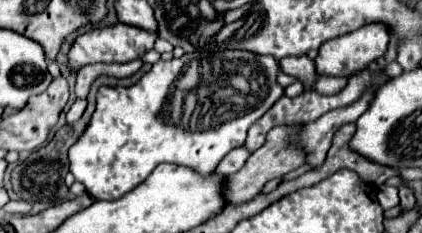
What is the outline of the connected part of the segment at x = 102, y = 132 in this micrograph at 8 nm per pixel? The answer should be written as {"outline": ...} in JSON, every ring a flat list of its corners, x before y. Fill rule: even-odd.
{"outline":[[243,50,223,52,191,52,169,62,159,60,141,80,127,88,101,86,97,92,95,112,83,130,81,138,69,148,69,168,77,182,85,184,87,192,95,200,117,200,141,184,161,162,187,166,201,176,215,172,217,164,233,148,243,146,249,126,261,118,281,96,283,88,277,84,279,66,275,58,263,58],[185,70,193,70,195,86,185,90,179,82]]}

